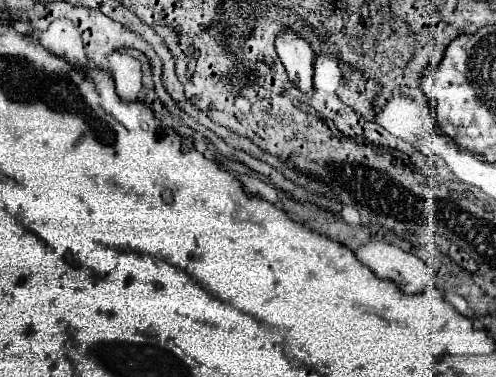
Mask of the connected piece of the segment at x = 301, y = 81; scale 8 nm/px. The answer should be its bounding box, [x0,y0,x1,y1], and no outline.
[276,29,314,91]

